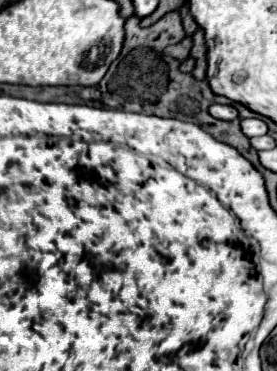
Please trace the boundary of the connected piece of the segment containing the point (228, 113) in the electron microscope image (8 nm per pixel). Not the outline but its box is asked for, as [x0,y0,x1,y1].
[208,105,238,121]

